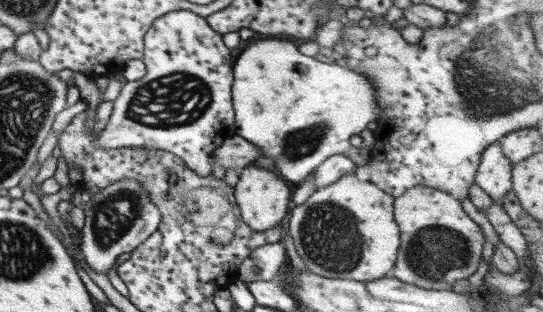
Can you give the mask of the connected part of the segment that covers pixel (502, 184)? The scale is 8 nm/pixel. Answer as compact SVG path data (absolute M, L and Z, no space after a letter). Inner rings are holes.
M499 142L488 145L482 153L474 183L479 185L489 197L501 201L512 189L513 164L505 157Z

